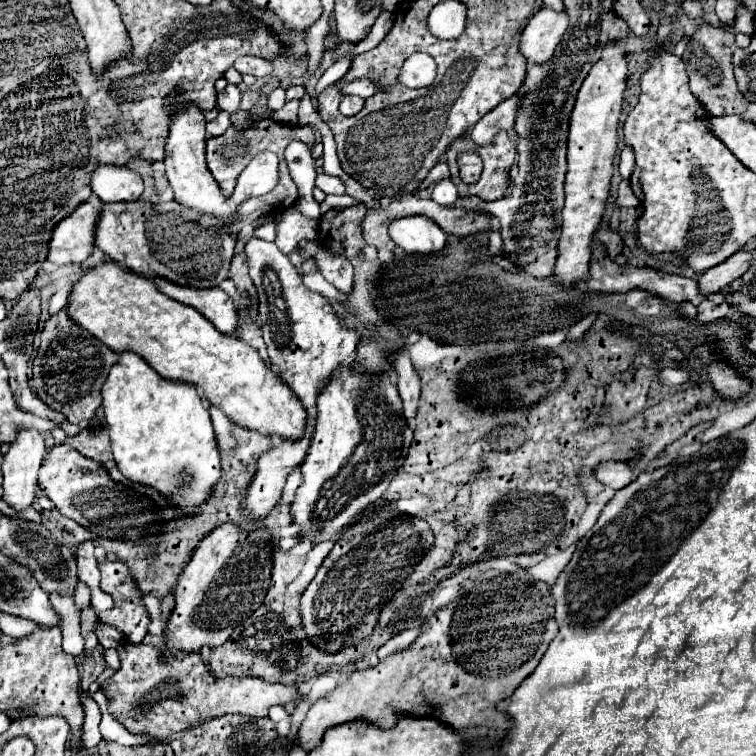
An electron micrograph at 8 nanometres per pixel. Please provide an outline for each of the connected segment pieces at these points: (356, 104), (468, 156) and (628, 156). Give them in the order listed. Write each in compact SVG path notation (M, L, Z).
M347 95L343 97L339 105L339 111L343 113L343 115L355 115L355 113L364 106L364 103L365 99L361 97Z
M465 151L459 155L459 167L461 167L461 179L463 183L477 183L483 171L483 161L475 151Z
M625 147L621 151L621 161L619 161L619 173L621 175L627 175L623 179L629 179L629 175L633 173L633 167L635 167L635 157L633 157L633 151L629 147Z

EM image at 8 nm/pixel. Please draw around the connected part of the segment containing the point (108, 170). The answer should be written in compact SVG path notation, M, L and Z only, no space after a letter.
M101 165L91 177L91 187L103 203L137 201L143 193L143 179L129 167Z

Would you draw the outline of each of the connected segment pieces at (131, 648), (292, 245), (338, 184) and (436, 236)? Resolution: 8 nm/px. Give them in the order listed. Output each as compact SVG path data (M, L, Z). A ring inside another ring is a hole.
M127 643L127 645L119 645L119 657L121 657L121 669L101 685L101 691L109 699L109 713L131 733L151 733L155 739L161 739L161 741L165 741L169 735L177 731L197 725L199 721L207 721L225 713L265 717L271 705L287 705L297 697L295 687L285 687L279 683L271 685L257 677L223 677L215 681L213 673L207 669L207 665L201 661L197 653L165 655L161 649L153 645Z
M295 207L283 211L281 219L277 221L277 239L275 245L285 251L285 255L293 253L299 245L307 241L315 241L319 231L317 219L305 219Z
M317 175L317 187L325 191L327 195L343 195L345 193L345 183L339 177L327 177L327 175Z
M407 215L389 223L389 237L403 251L425 253L443 251L447 243L447 233L429 217Z

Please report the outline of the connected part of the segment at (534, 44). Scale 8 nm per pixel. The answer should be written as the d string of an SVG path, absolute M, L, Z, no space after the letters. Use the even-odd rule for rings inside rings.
M541 7L523 29L521 53L527 57L531 65L547 63L553 57L567 25L569 25L567 11L559 13L551 7Z

